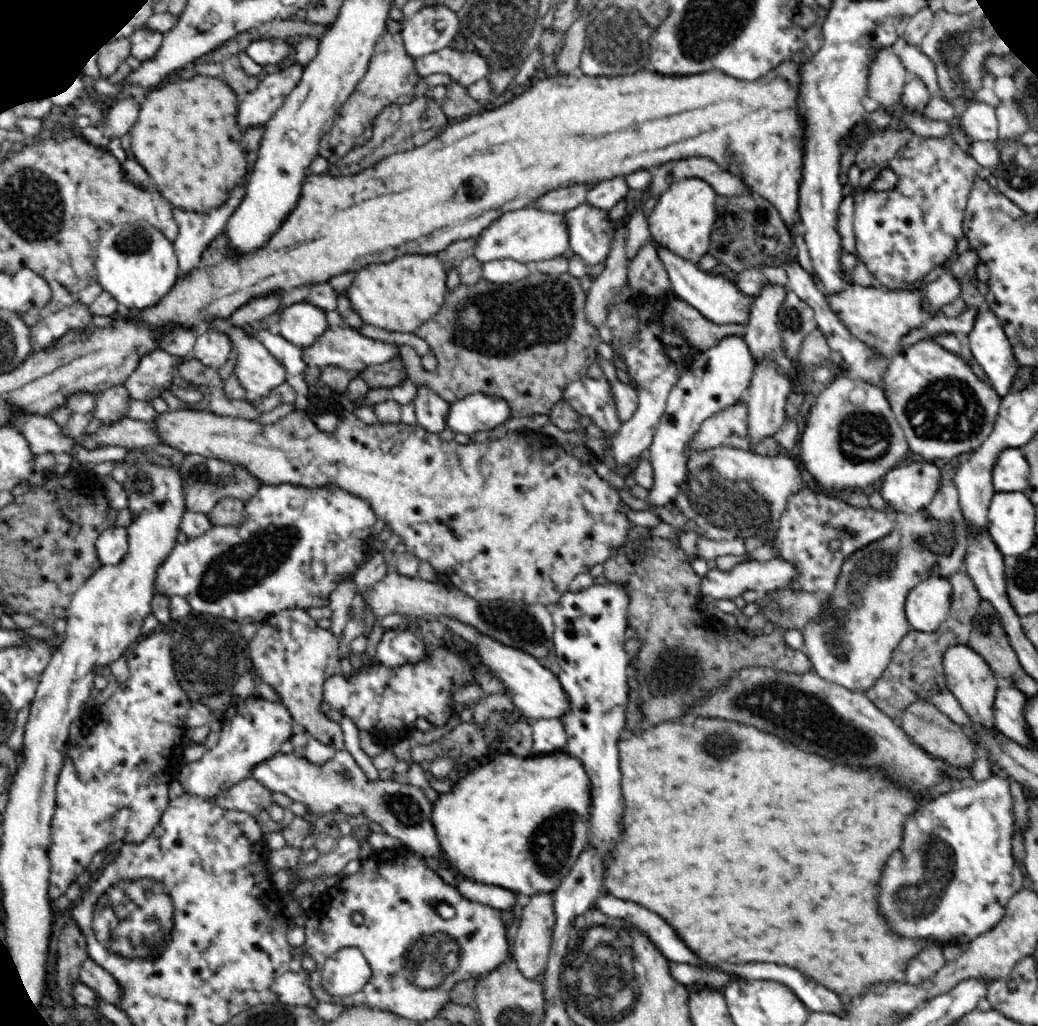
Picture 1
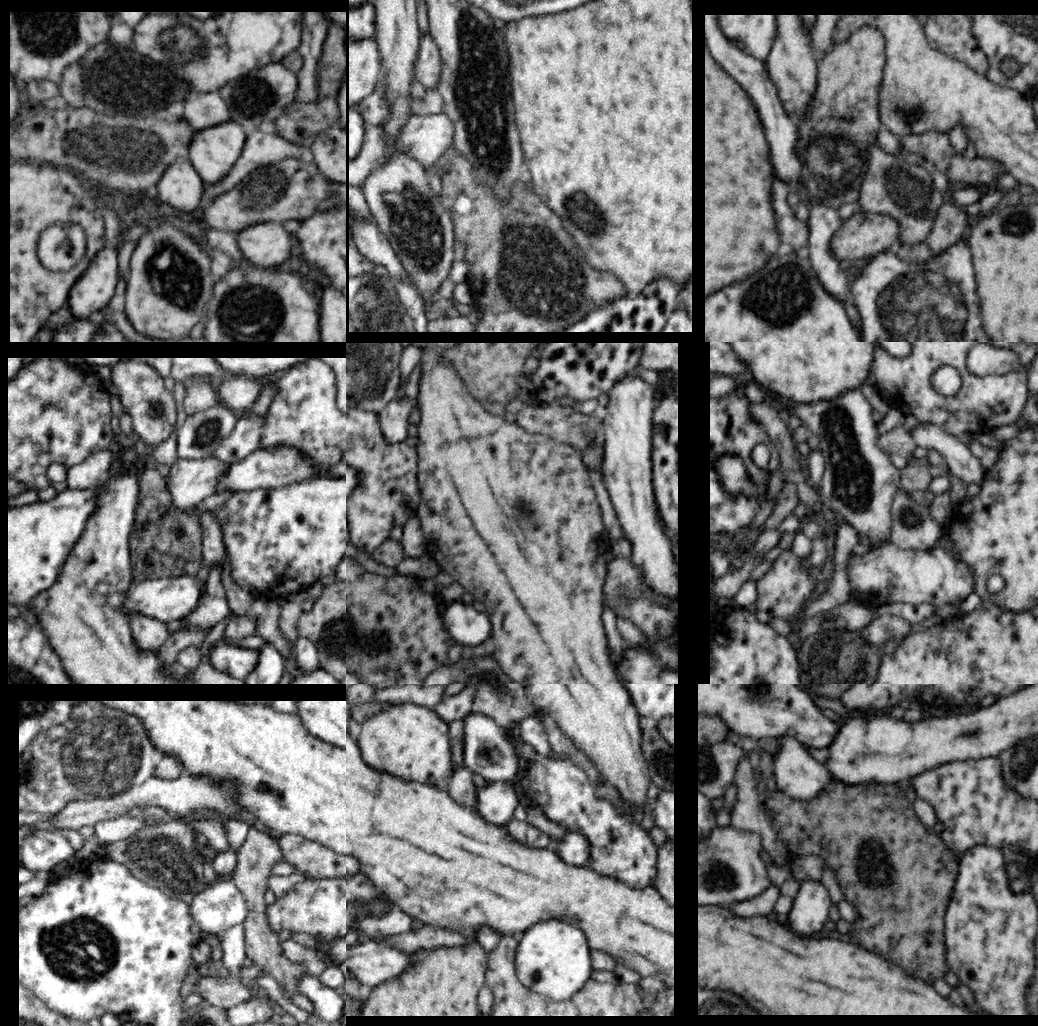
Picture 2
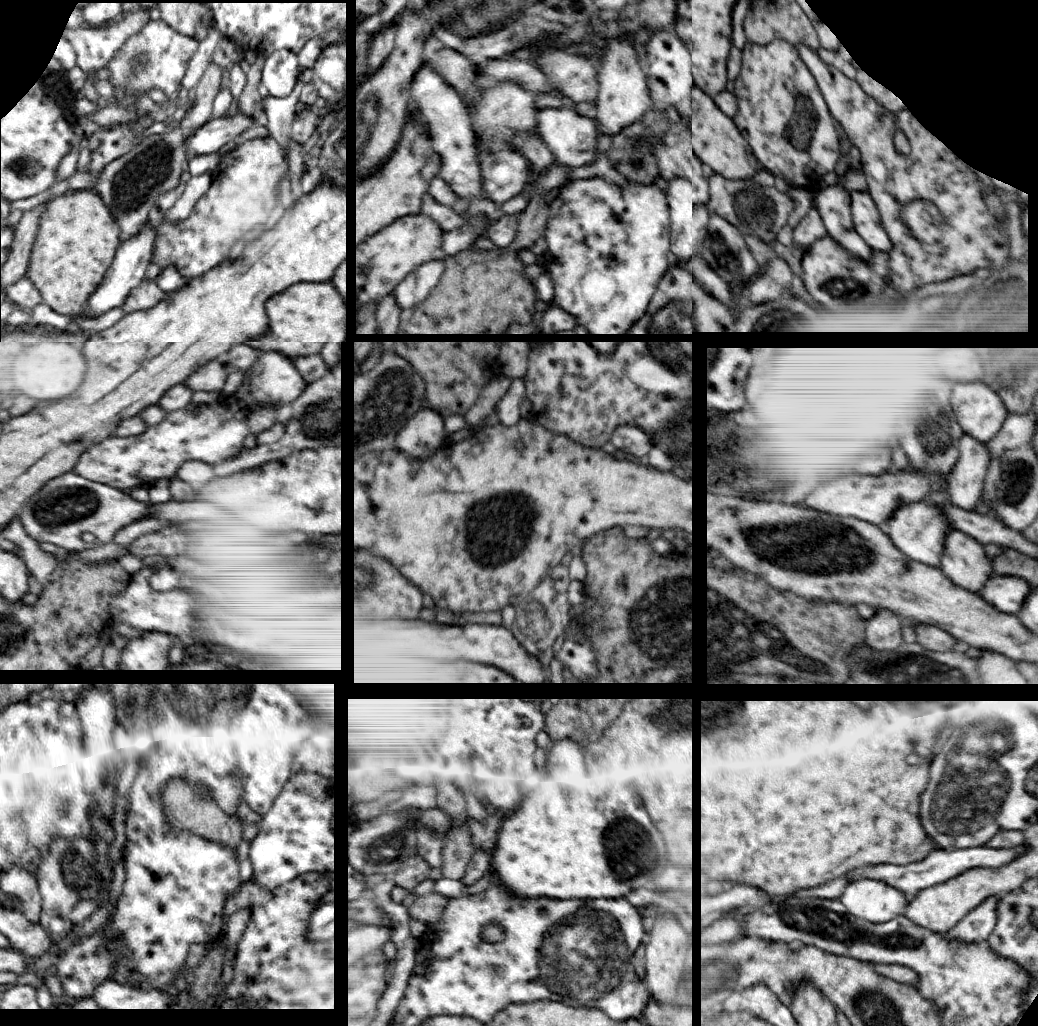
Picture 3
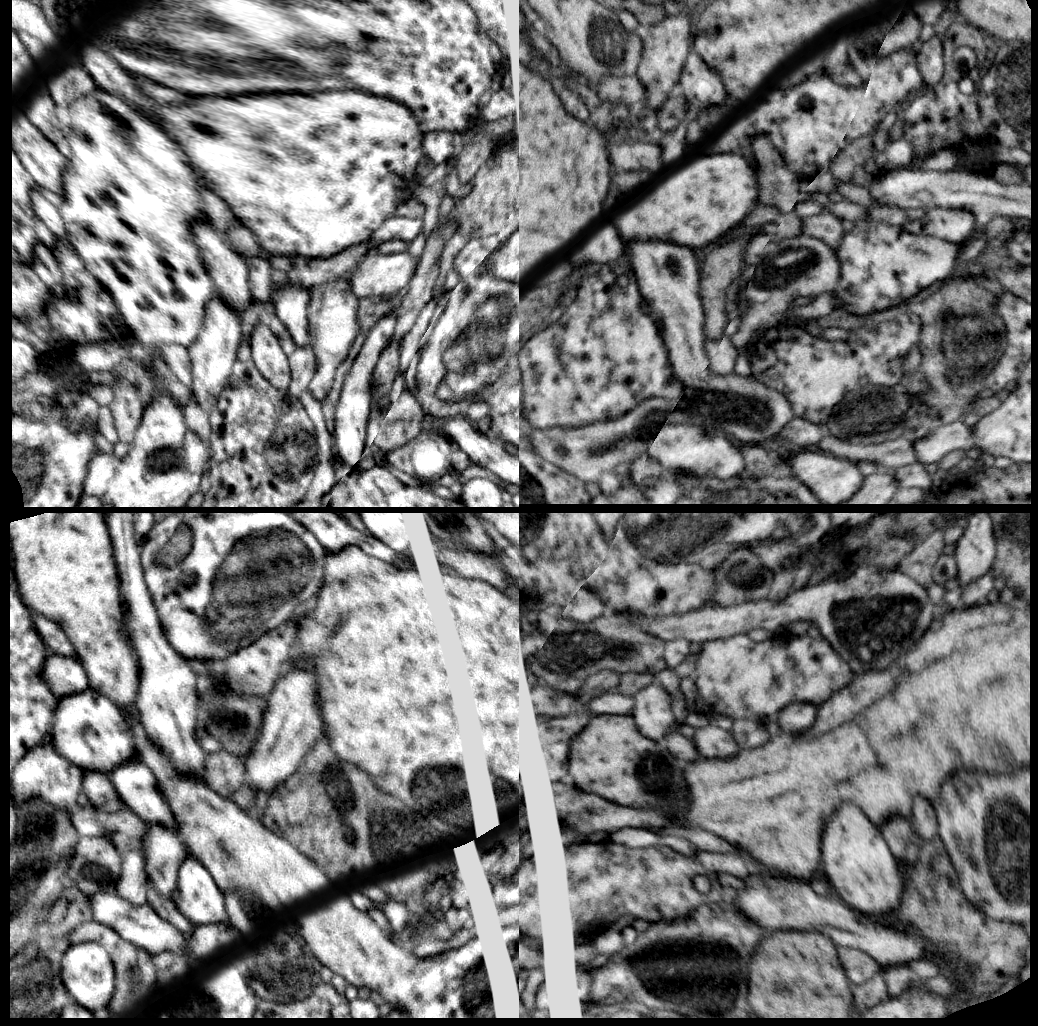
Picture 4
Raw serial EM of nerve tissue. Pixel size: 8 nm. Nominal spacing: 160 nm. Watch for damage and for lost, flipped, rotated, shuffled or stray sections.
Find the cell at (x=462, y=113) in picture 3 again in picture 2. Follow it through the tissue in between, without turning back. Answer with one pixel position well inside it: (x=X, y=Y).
(x=268, y=674)

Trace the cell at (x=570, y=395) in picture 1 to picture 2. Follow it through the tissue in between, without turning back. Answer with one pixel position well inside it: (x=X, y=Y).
(x=305, y=413)

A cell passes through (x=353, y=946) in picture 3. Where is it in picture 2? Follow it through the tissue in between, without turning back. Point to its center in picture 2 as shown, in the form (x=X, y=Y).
(x=959, y=458)

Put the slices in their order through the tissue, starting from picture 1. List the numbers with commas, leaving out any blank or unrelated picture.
1, 2, 3, 4

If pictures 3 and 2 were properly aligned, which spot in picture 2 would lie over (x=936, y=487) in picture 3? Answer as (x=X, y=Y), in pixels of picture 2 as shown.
(x=302, y=170)

